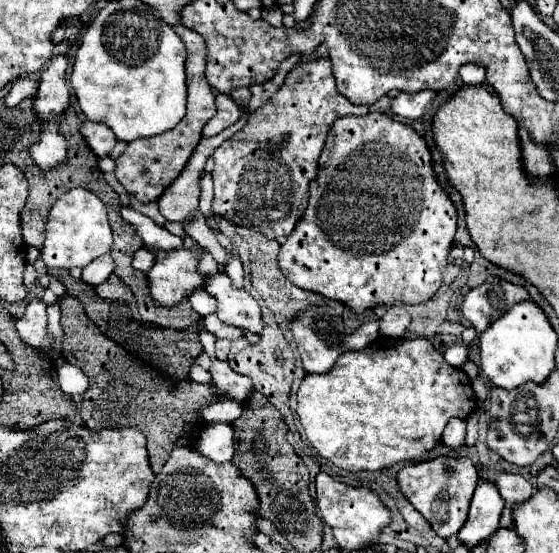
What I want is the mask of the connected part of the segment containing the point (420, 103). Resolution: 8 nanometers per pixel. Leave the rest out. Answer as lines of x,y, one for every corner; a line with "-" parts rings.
420,91
420,93
400,93
394,97
390,109
394,115
406,117
406,119
418,119
424,117
424,113
434,103
436,93
434,91

